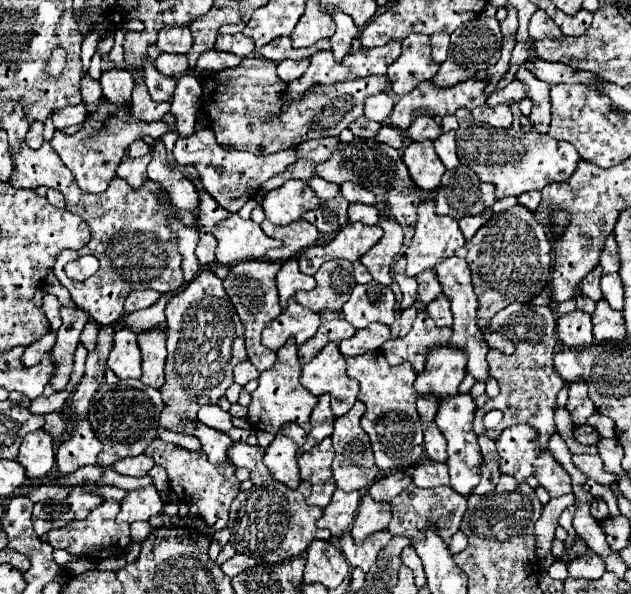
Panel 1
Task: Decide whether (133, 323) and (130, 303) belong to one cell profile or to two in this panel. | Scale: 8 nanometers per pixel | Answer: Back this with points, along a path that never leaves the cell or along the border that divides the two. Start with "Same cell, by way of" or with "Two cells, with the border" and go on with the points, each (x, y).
Two cells, with the border (125, 314), (149, 308), (149, 306), (156, 304), (161, 299), (162, 295)

